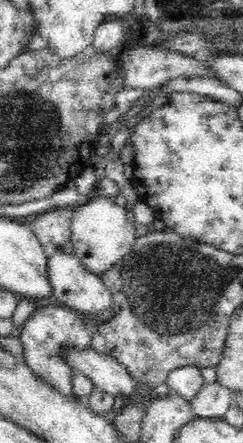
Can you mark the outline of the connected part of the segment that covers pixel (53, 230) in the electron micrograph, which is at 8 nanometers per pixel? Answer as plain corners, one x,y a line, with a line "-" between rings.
73,208
51,209
39,216
28,227
39,238
42,245
61,247
70,240

